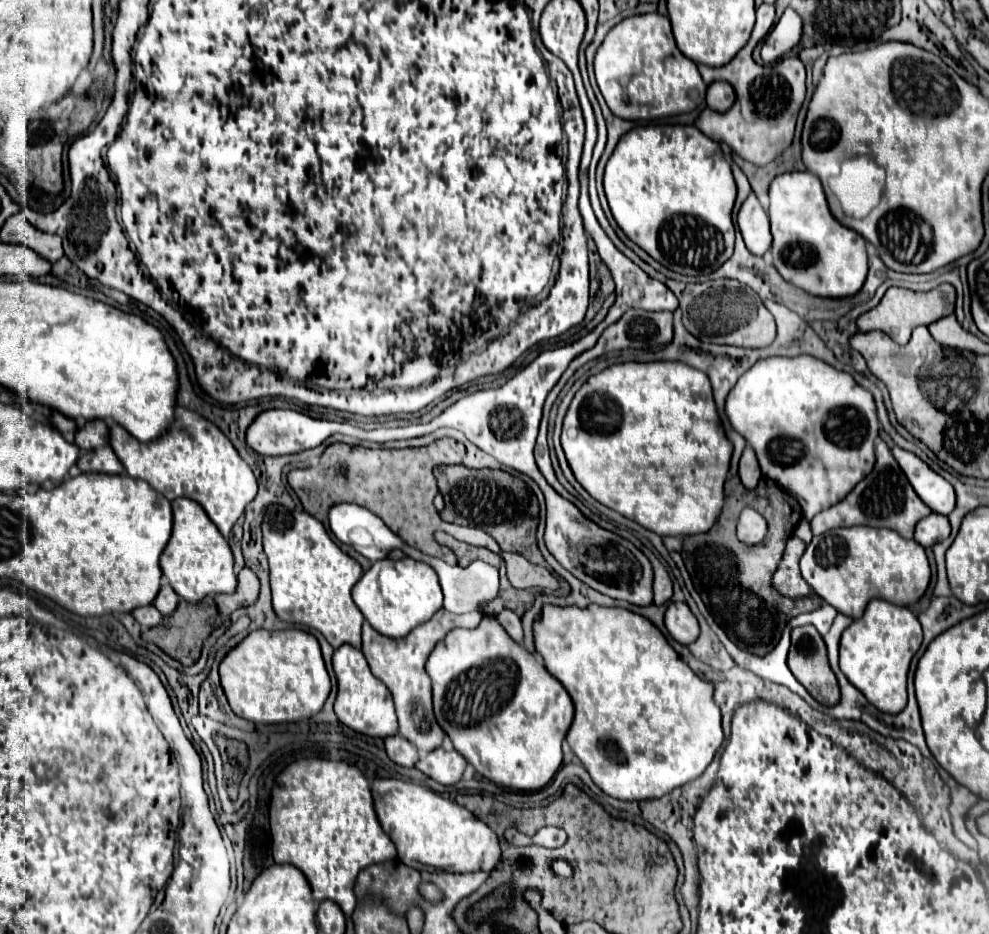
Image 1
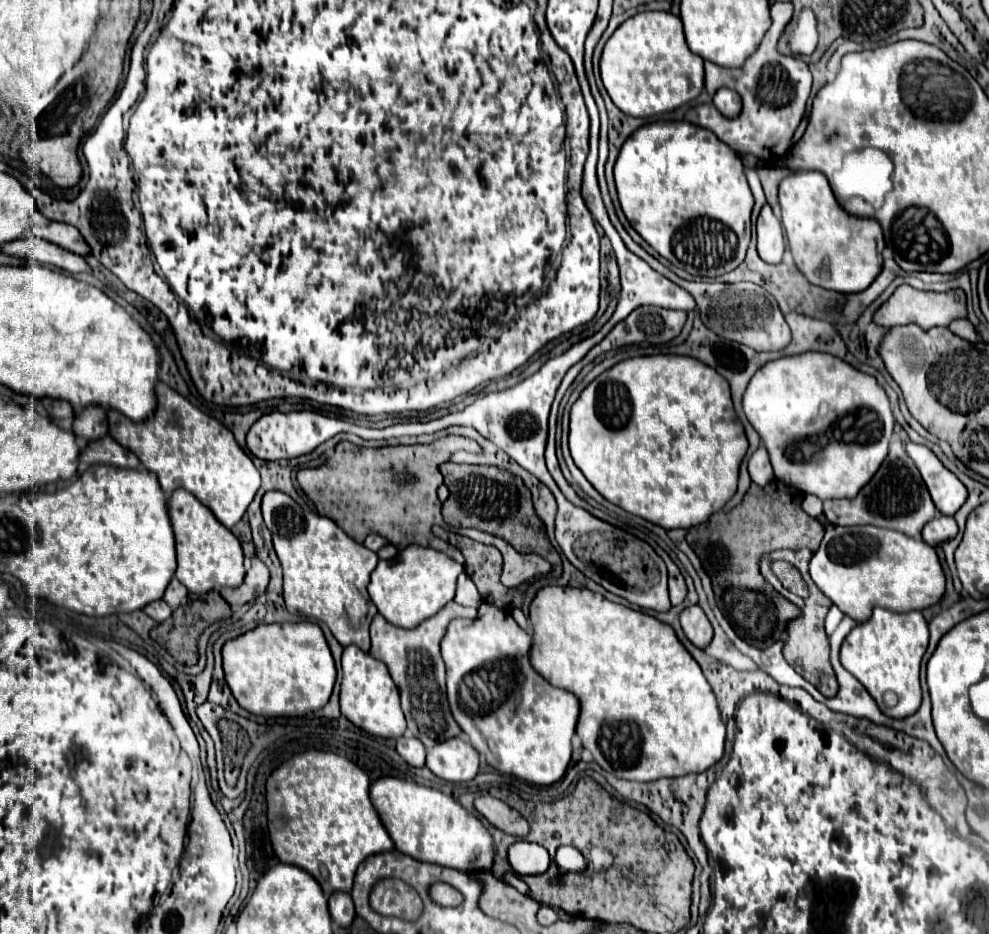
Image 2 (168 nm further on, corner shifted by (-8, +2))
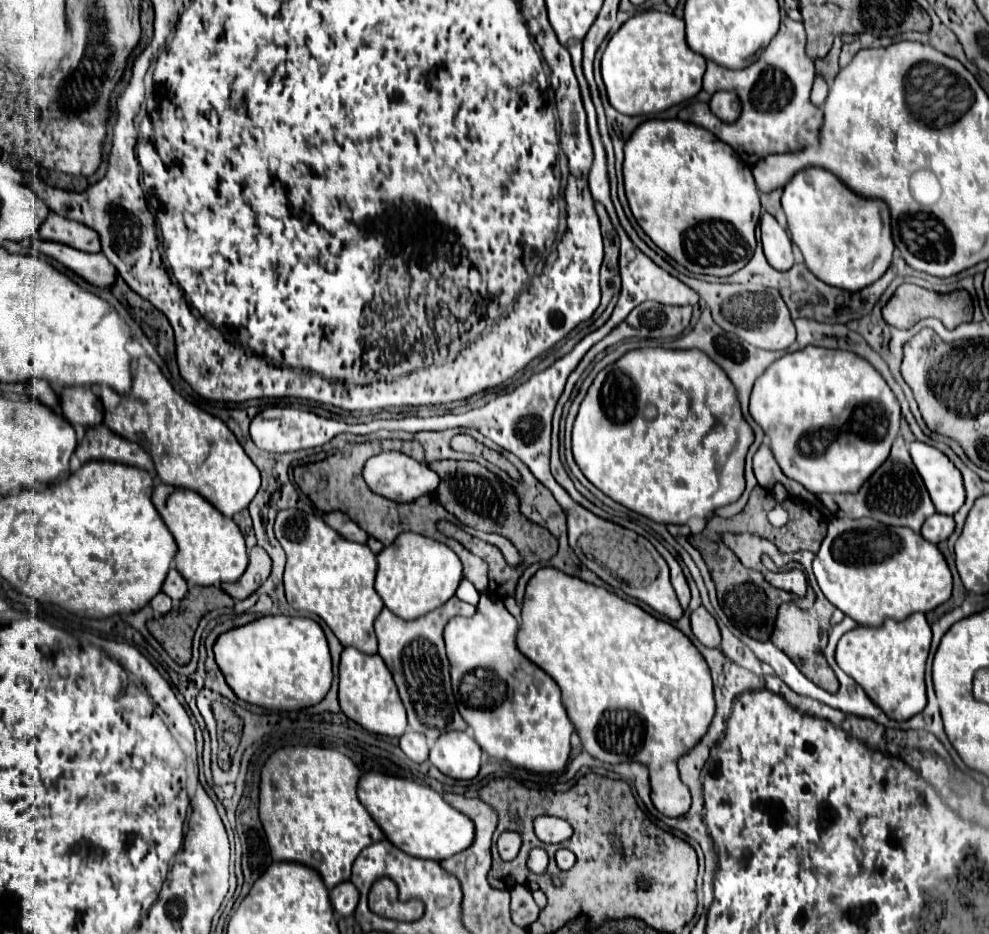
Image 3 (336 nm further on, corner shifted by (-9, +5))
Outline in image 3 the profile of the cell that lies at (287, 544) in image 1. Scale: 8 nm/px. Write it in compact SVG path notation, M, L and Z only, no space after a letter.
M283 509L275 519L275 537L287 553L285 597L295 611L319 615L337 635L343 647L355 647L367 655L377 653L373 621L383 601L373 587L377 561L367 545L353 543L329 527L319 513Z

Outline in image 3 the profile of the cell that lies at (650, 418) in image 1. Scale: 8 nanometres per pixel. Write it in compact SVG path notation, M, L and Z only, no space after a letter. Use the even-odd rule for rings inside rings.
M647 347L647 349L635 349L635 351L625 353L619 361L615 361L615 363L607 365L603 371L599 371L599 375L591 383L591 387L579 407L579 413L577 413L577 419L573 425L573 457L575 457L575 463L579 465L579 469L583 471L583 475L613 501L653 519L655 523L663 523L663 525L669 525L669 523L685 525L691 517L707 519L717 507L737 501L741 497L741 493L745 491L743 467L745 467L745 455L747 455L747 449L751 443L753 443L753 431L751 431L749 423L743 419L733 383L723 373L723 369L719 369L719 365L715 365L701 351L675 351L675 349ZM649 405L655 407L655 411L657 411L657 417L651 421L647 421L647 417L643 417L643 407L649 407Z

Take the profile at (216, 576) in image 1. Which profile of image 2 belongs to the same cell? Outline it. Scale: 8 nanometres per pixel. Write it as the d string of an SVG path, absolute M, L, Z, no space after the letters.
M178 488L168 498L168 516L176 536L176 554L178 554L176 578L190 592L206 594L222 586L242 584L246 569L240 540L226 526L218 524L216 516L202 502L198 502L184 488Z

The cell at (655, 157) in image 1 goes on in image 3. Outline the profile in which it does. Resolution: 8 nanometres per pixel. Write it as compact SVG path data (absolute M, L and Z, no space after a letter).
M649 119L649 121L641 123L625 143L623 181L625 181L625 195L627 195L627 201L629 201L629 207L633 211L633 217L637 219L639 227L649 235L649 239L659 249L663 249L679 265L687 267L687 271L697 273L697 275L725 277L725 275L731 275L731 273L743 269L749 263L749 259L753 257L753 251L755 251L755 245L757 245L755 243L755 225L759 221L759 195L757 195L757 189L755 189L755 181L753 181L749 167L745 167L737 159L735 151L729 145L725 145L723 141L719 141L711 131L697 127L697 125L691 125L691 123L685 123L681 119Z

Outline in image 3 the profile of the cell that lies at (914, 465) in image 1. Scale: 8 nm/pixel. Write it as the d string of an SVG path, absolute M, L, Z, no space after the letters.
M913 441L909 451L937 513L955 515L965 503L965 485L959 469L949 461L949 457L927 443Z

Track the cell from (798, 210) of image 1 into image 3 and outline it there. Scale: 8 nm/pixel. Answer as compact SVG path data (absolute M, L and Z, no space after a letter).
M821 167L799 171L783 189L781 197L791 241L803 253L807 269L823 283L845 291L859 291L875 283L893 257L891 219L883 201L863 199L851 193L833 173Z

